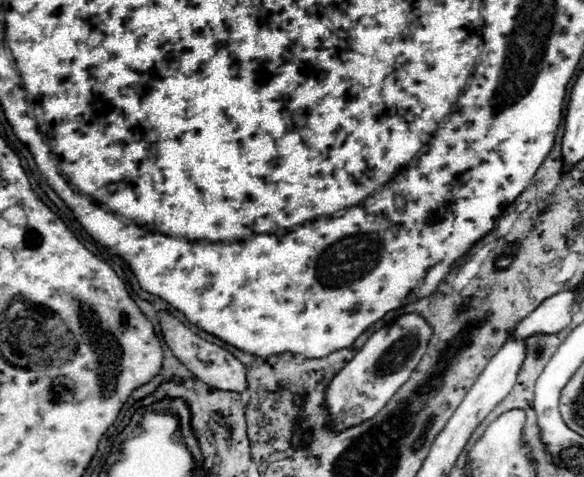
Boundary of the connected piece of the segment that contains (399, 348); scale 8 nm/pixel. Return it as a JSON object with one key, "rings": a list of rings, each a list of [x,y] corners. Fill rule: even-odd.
{"rings":[[[416,313],[402,315],[400,319],[378,329],[354,355],[354,359],[348,361],[326,387],[324,407],[330,413],[330,423],[334,425],[334,431],[344,431],[372,419],[416,369],[428,347],[430,337],[430,325]]]}

